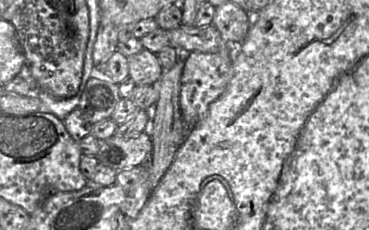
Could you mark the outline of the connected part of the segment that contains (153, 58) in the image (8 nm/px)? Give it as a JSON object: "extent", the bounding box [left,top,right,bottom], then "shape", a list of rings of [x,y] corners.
{"extent":[128,49,164,86],"shape":[[[143,49],[137,54],[128,57],[129,78],[137,86],[154,85],[162,77],[164,69],[155,53]]]}

